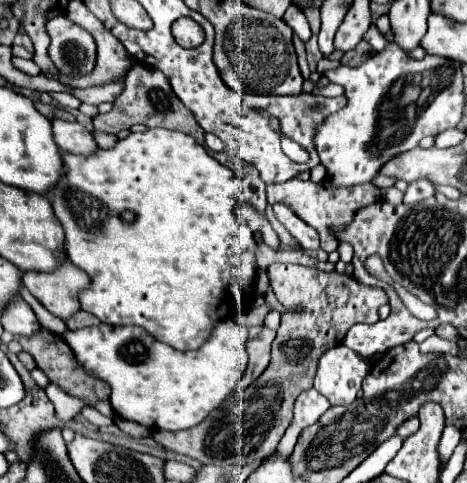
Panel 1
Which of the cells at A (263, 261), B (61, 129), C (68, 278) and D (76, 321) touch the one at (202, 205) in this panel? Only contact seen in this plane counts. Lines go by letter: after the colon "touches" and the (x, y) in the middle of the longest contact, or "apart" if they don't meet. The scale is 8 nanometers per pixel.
A: touches (254, 257)
B: touches (79, 153)
C: touches (86, 285)
D: touches (92, 314)

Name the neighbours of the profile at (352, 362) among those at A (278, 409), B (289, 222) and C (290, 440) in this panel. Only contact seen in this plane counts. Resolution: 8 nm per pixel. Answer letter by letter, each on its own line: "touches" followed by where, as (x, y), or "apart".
A: touches (319, 360)
B: apart
C: touches (322, 394)

